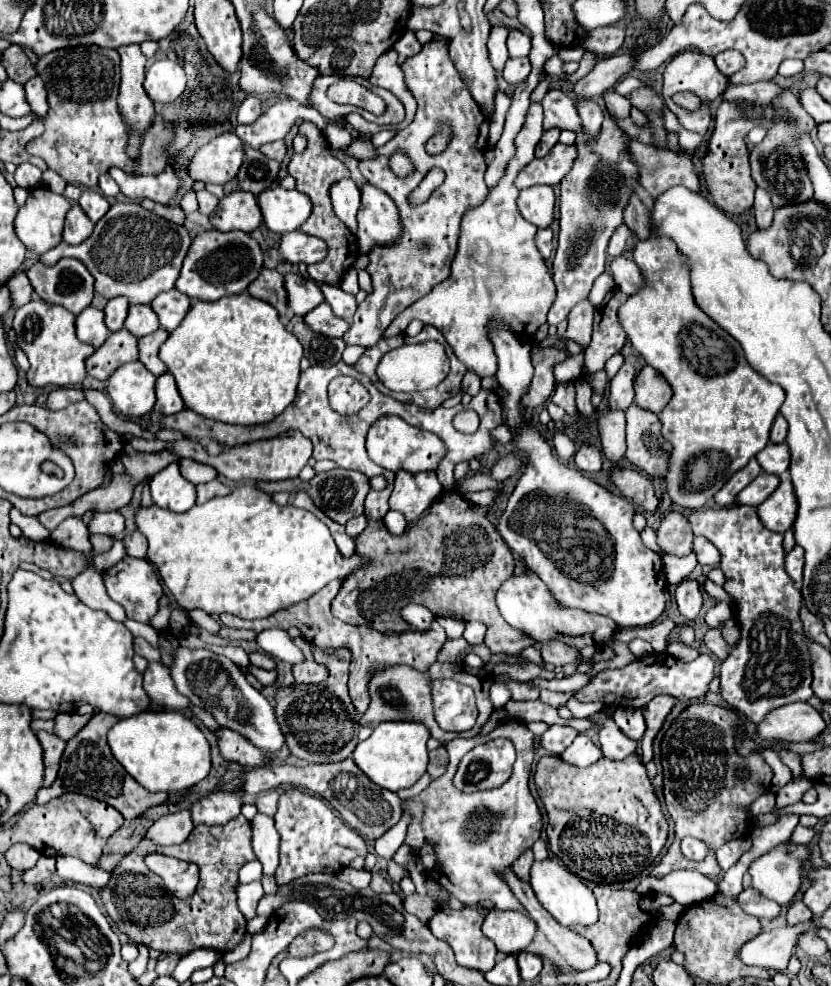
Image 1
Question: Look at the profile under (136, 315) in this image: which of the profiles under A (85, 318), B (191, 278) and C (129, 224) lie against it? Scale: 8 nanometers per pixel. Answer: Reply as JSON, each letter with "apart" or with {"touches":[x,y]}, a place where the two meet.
{"A":"apart","B":"apart","C":{"touches":[140,304]}}

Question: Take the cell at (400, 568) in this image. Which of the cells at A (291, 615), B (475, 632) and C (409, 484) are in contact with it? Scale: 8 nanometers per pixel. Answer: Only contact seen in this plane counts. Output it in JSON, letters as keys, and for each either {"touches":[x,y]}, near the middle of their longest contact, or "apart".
{"A":{"touches":[331,610]},"B":{"touches":[480,622]},"C":{"touches":[428,507]}}

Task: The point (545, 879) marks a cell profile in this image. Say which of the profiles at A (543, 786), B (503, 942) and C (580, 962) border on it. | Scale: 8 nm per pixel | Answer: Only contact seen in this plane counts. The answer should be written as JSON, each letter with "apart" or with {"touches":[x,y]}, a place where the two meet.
{"A":{"touches":[575,875]},"B":"apart","C":{"touches":[545,908]}}

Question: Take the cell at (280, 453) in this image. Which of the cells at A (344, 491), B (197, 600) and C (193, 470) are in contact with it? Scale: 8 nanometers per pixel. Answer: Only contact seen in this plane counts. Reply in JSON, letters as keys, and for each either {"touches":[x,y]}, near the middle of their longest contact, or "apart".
{"A":{"touches":[277,480]},"B":{"touches":[243,482]},"C":{"touches":[202,462]}}

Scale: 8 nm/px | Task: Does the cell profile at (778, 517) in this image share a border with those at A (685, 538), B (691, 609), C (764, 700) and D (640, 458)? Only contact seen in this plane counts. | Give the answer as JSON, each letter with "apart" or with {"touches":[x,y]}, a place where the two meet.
{"A":"apart","B":"apart","C":{"touches":[764,525]},"D":"apart"}

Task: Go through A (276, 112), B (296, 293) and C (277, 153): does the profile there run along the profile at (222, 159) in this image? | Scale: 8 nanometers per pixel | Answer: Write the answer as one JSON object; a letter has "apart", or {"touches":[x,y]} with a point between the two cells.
{"A":{"touches":[239,137]},"B":"apart","C":"apart"}

